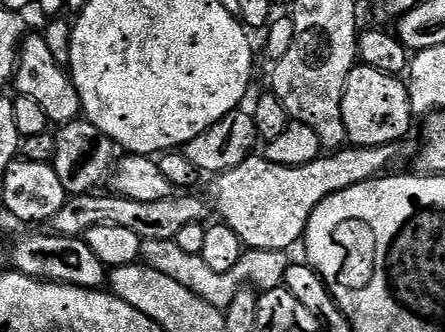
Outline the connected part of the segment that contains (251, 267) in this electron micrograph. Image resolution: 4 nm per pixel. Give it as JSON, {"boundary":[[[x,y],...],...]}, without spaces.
{"boundary":[[[172,239],[144,240],[141,254],[148,266],[158,270],[159,273],[167,274],[172,280],[185,285],[191,293],[197,294],[203,301],[220,309],[229,307],[231,301],[235,299],[235,293],[241,291],[241,288],[246,285],[252,285],[262,292],[282,286],[285,282],[285,270],[289,268],[291,262],[290,256],[283,251],[249,249],[242,254],[241,260],[234,268],[225,273],[217,273],[215,269],[211,269],[211,265],[207,265],[207,261],[203,261],[201,255],[183,253],[183,249],[179,249],[177,242]]]}

